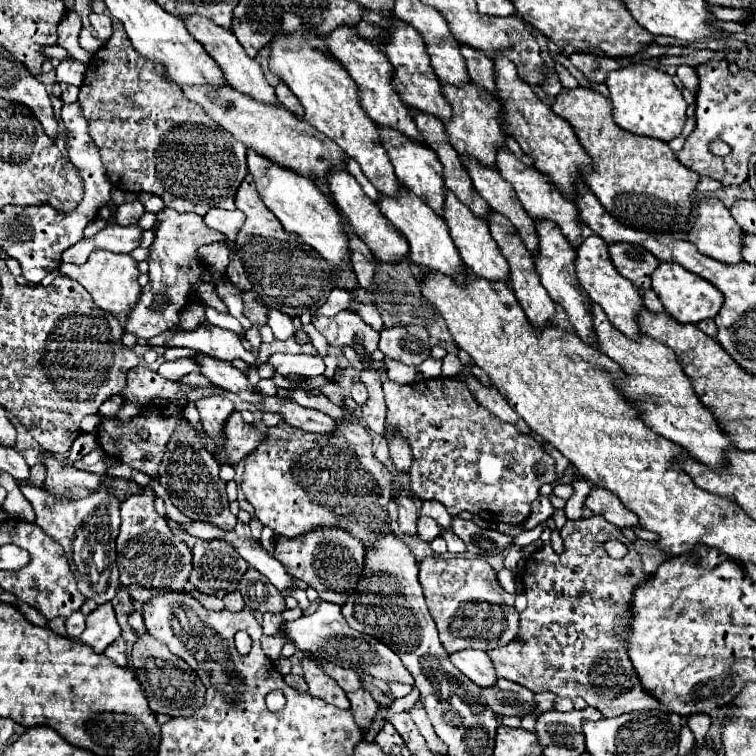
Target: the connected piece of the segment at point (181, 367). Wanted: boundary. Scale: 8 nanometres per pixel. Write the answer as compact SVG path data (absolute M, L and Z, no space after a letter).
M182 358L176 362L162 362L158 368L158 374L168 380L180 380L188 372L198 372L198 368L194 368L190 358Z

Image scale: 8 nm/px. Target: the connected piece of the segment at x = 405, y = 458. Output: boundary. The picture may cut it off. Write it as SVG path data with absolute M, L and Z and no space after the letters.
M396 436L396 438L388 440L388 448L390 448L390 456L392 456L396 468L408 472L410 462L412 462L412 454L410 454L410 448L406 446L406 440Z

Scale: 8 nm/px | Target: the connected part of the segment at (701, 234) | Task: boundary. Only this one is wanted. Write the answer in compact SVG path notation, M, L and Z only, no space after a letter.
M704 200L698 206L698 216L690 230L690 242L714 260L726 264L740 264L744 260L742 228L720 200Z

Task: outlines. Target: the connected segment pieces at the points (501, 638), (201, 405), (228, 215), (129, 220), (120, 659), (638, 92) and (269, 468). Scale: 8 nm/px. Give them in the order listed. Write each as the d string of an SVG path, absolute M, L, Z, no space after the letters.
M430 556L420 562L420 584L424 588L428 610L438 626L440 642L450 654L452 650L492 650L498 646L508 644L516 632L518 632L518 610L514 608L514 596L508 594L498 578L494 568L480 558L442 558L442 556Z
M206 396L196 400L196 408L200 412L202 418L202 426L204 430L216 440L222 442L220 432L222 432L222 422L226 422L226 418L230 416L230 412L234 410L234 404L224 398L224 396Z
M214 208L214 210L210 210L210 212L204 216L204 222L206 222L210 228L214 228L214 230L222 232L224 236L228 236L228 238L232 240L234 248L236 247L235 242L238 228L242 228L244 220L246 220L246 216L242 214L242 210L230 210L230 212L228 212L228 210Z
M136 200L136 202L124 202L120 206L116 206L114 210L114 222L128 226L128 224L136 224L138 218L144 214L144 206Z
M124 638L114 640L114 644L110 644L104 654L106 654L110 660L114 660L118 666L126 666L126 664L128 664L128 658L126 658L126 640L124 640Z
M632 64L608 72L606 86L610 90L610 100L614 106L614 122L624 130L640 136L652 136L670 142L682 132L686 120L686 102L682 92L674 86L672 76L650 66Z
M344 404L342 406L346 418L336 420L336 430L332 434L312 434L298 430L290 424L276 424L268 428L268 436L258 444L258 448L248 456L244 476L242 476L242 492L246 500L254 506L256 518L268 526L276 536L298 538L318 528L344 528L364 546L374 546L380 534L390 534L390 518L388 518L388 502L394 498L394 476L390 470L374 456L372 438L364 424L356 418L354 410Z

